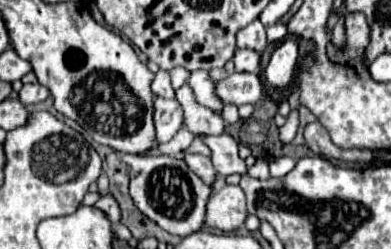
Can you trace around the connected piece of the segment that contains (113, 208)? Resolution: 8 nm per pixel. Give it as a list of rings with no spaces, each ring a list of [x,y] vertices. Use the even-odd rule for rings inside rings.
[[[112,194],[102,196],[102,198],[96,202],[96,208],[100,208],[102,212],[106,212],[106,214],[108,214],[108,218],[110,218],[114,224],[116,224],[116,222],[120,222],[120,218],[122,218],[120,206],[118,206],[118,202],[116,202],[116,198],[114,198]]]

